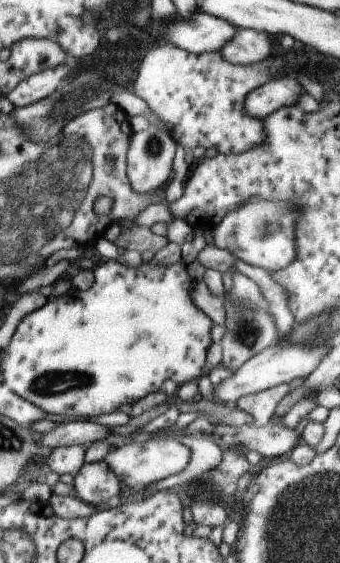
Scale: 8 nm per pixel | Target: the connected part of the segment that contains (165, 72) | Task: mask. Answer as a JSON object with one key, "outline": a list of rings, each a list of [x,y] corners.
{"outline":[[[163,42],[143,60],[134,88],[159,120],[171,129],[175,143],[179,142],[189,154],[198,146],[217,148],[222,154],[240,154],[265,140],[263,120],[245,114],[243,102],[247,94],[271,78],[281,78],[283,70],[289,70],[287,62],[279,62],[277,72],[277,62],[266,59],[255,65],[240,66],[227,62],[219,51],[191,54]]]}

